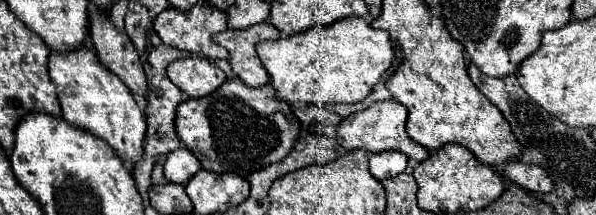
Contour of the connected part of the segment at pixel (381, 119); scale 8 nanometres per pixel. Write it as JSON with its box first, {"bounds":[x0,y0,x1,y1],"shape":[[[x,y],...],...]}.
{"bounds":[337,100,429,162],"shape":[[[385,100],[385,102],[375,102],[373,106],[365,108],[363,112],[351,114],[347,118],[343,118],[343,122],[339,124],[337,130],[337,140],[345,150],[369,150],[371,154],[377,152],[385,152],[385,150],[399,150],[403,154],[407,154],[409,158],[421,162],[429,156],[429,150],[417,142],[413,142],[403,126],[403,104],[395,102],[395,100]]]}

